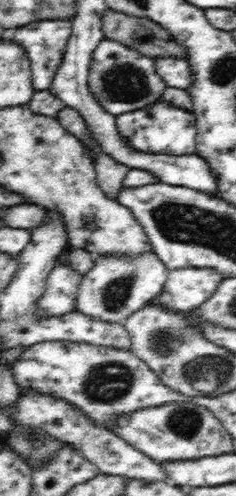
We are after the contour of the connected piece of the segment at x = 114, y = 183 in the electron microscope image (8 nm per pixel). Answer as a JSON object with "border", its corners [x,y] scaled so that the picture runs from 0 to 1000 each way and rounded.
{"border":[[[441,306],[403,310],[403,323],[394,327],[428,385],[470,403],[496,405],[508,381],[521,379],[521,363],[534,359],[551,339],[496,327],[496,323]]]}

